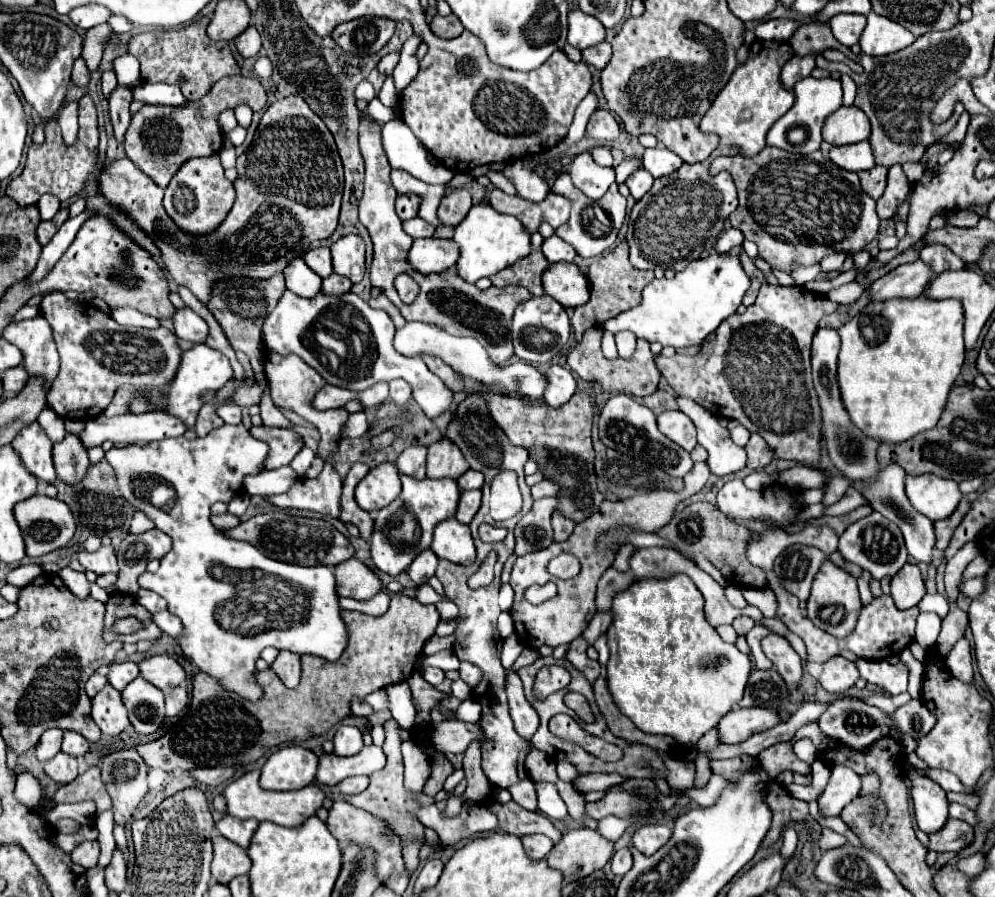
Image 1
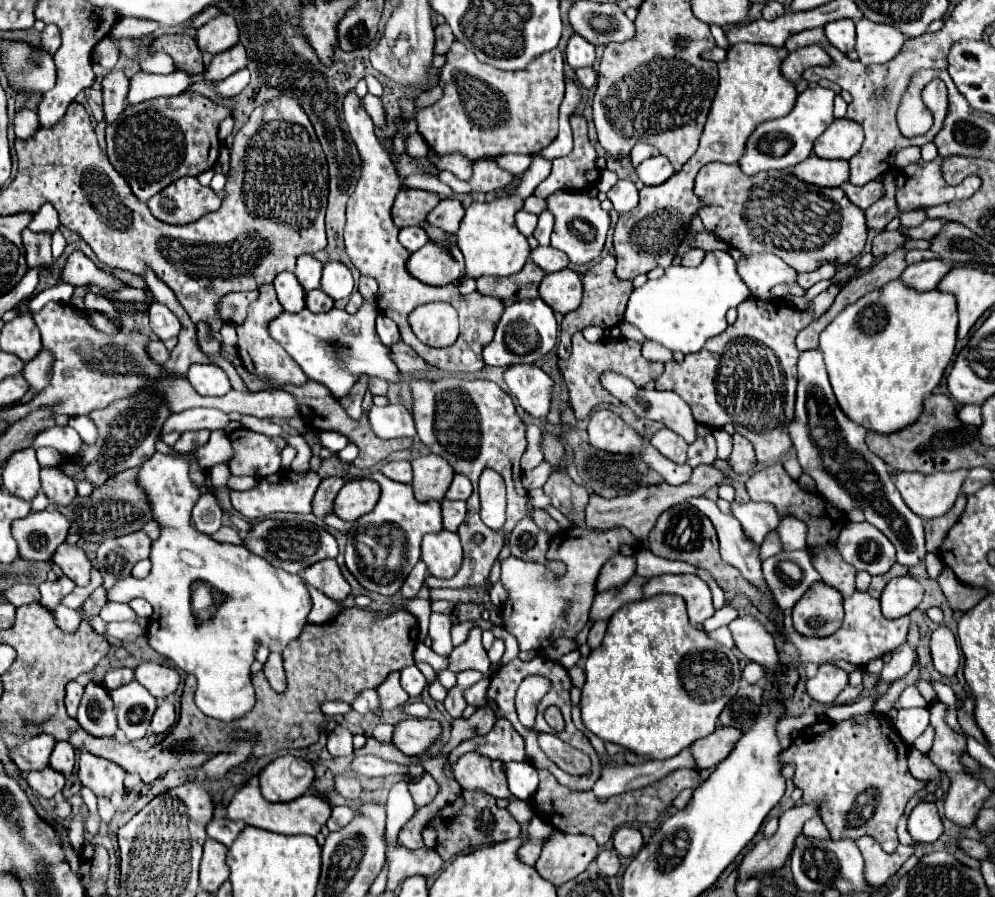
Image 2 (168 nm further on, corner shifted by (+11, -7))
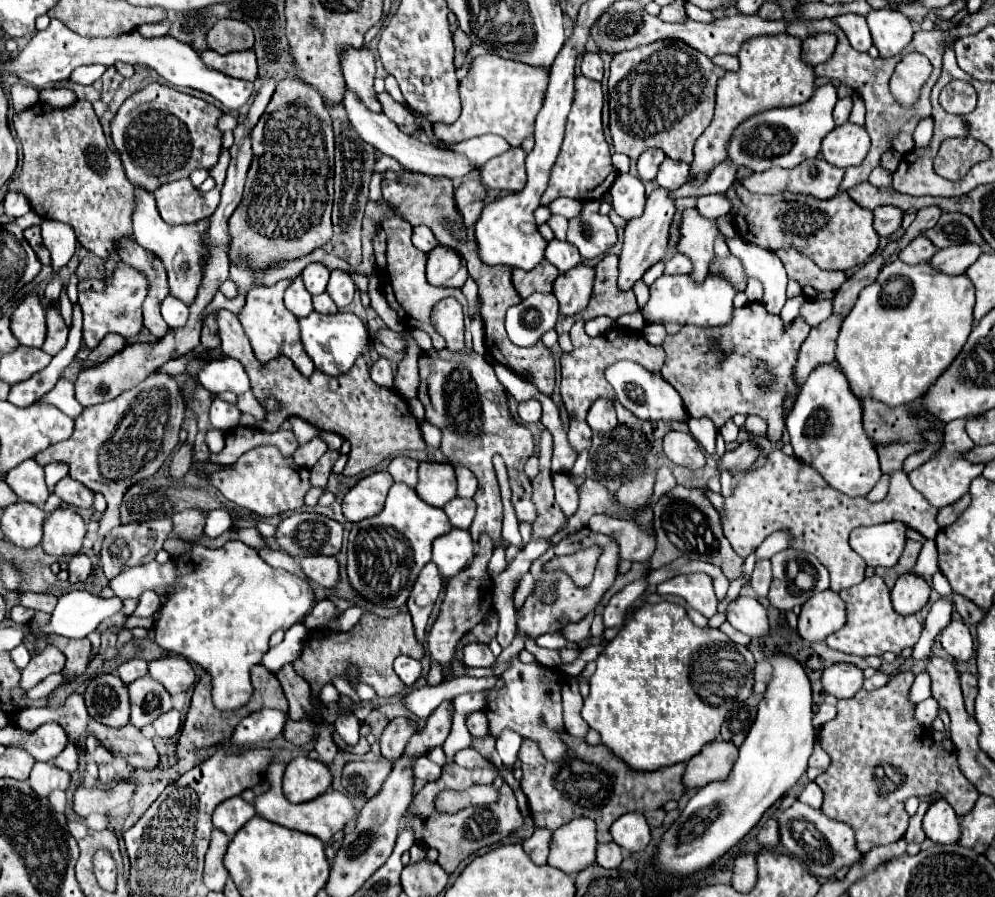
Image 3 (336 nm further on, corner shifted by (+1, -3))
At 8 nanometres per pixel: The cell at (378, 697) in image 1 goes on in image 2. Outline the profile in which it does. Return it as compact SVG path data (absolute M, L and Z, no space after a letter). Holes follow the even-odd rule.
M325 701L321 705L321 711L325 715L345 715L347 711L351 711L351 705L347 703L339 703L339 701Z

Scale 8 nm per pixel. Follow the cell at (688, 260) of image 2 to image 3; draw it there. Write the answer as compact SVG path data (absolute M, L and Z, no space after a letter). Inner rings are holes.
M677 253L675 257L671 257L667 263L665 263L665 275L675 275L675 273L691 273L693 265L691 265L691 259L687 255L681 255Z

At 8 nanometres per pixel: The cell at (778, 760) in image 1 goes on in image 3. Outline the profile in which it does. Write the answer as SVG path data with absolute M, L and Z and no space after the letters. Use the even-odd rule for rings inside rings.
M897 673L877 691L861 689L855 697L839 701L837 717L819 729L819 743L831 757L829 769L815 777L815 783L825 795L823 813L855 829L861 853L905 837L909 815L903 809L903 801L911 795L925 797L927 791L941 789L941 795L959 817L965 815L967 809L971 811L979 797L979 791L963 777L957 765L953 743L949 739L935 741L927 729L913 721L915 705L907 699L913 679L913 673Z

